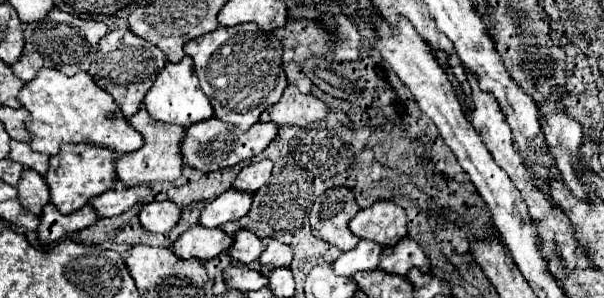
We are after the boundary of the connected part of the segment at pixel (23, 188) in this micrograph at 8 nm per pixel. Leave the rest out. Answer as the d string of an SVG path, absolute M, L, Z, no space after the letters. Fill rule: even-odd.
M24 171L24 175L20 175L20 183L16 185L16 189L20 205L32 211L34 215L40 215L42 207L50 201L48 187L36 171Z

